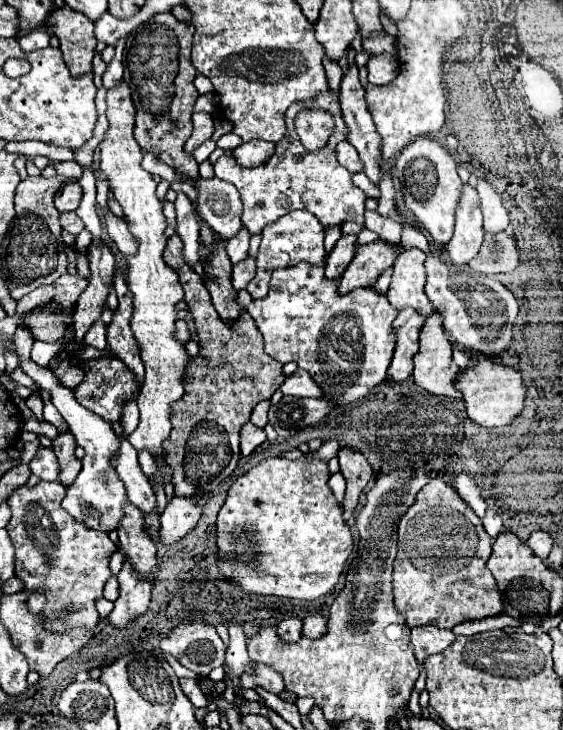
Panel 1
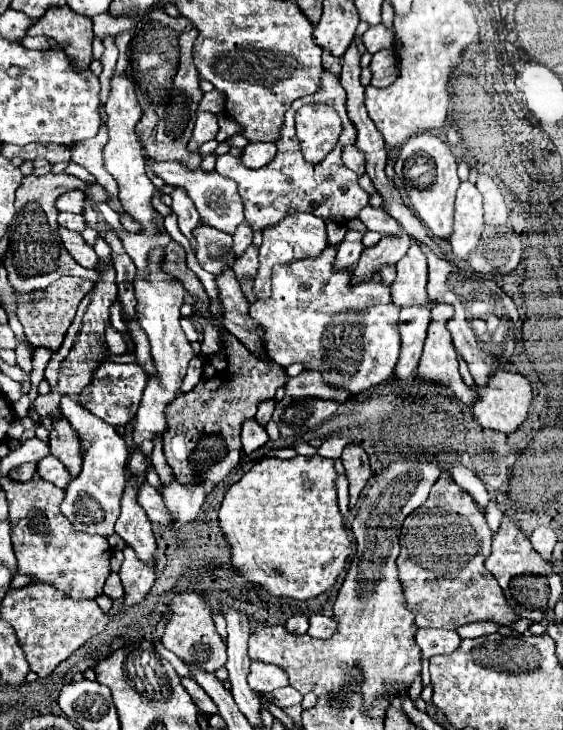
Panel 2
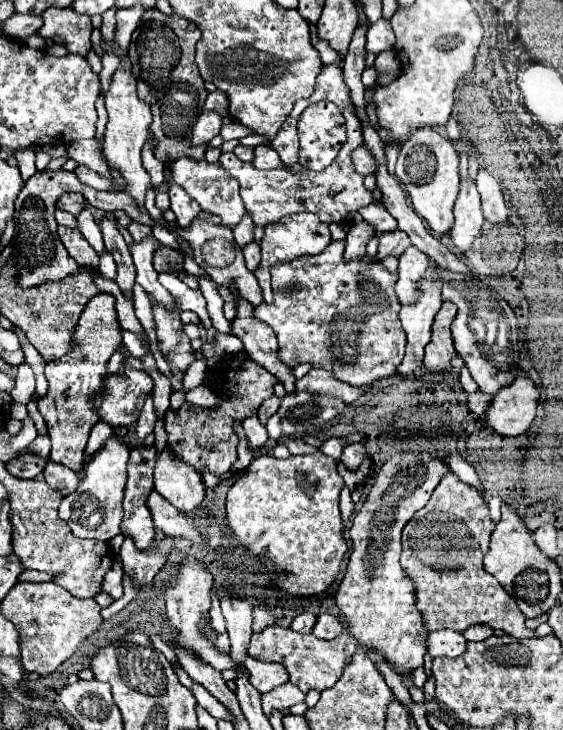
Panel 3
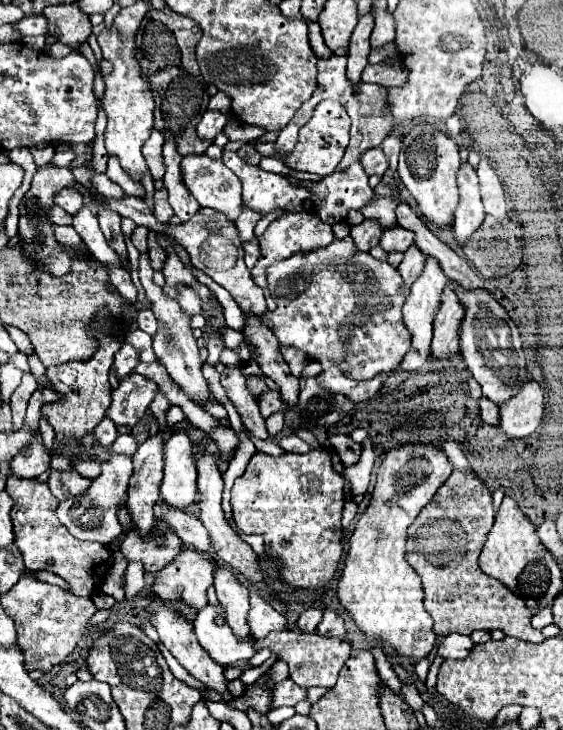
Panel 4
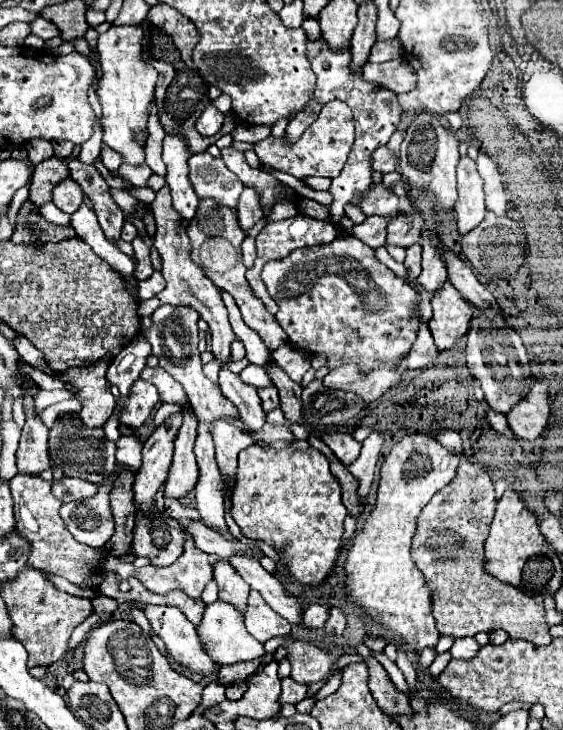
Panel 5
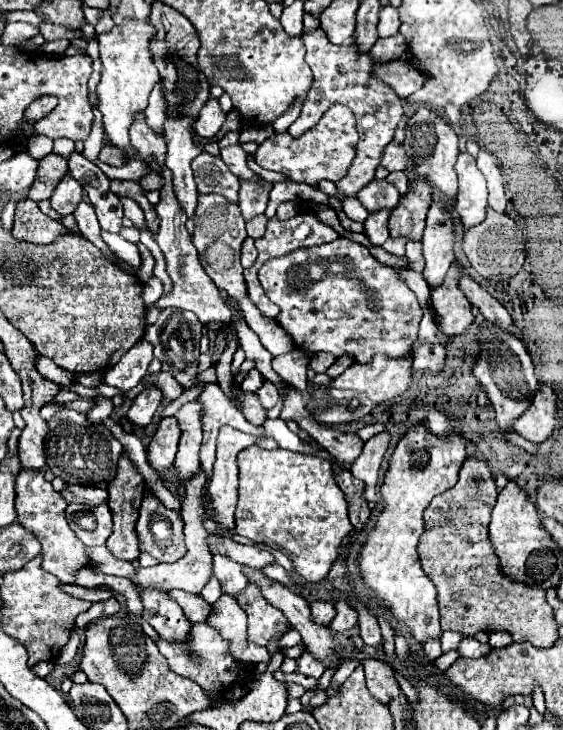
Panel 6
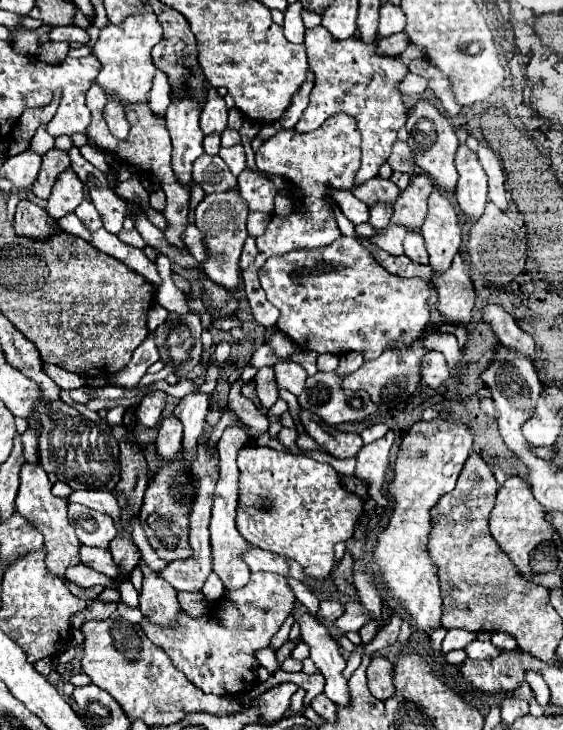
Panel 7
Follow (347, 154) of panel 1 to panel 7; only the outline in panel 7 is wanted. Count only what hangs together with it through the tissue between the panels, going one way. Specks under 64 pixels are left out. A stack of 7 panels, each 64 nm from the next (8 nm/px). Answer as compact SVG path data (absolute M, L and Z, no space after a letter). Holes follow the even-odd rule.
M396 142L392 148L392 154L388 158L388 164L392 166L392 170L398 172L412 172L414 174L414 154L408 146L408 142Z

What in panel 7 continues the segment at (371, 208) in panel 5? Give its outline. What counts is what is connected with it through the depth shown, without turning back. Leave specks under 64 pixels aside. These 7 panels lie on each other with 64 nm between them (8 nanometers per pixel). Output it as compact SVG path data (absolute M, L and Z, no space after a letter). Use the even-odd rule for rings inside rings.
M374 176L372 180L362 182L352 190L352 194L362 200L366 206L374 206L376 202L394 202L400 194L398 186L392 180L384 180L380 176Z

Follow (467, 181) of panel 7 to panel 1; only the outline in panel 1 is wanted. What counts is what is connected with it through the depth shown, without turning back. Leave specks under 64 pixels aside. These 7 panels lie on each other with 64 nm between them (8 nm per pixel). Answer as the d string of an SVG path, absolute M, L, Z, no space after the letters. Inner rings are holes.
M464 184L456 210L456 230L452 240L446 244L450 260L454 264L468 264L478 254L482 238L484 232L482 232L480 198L476 188Z

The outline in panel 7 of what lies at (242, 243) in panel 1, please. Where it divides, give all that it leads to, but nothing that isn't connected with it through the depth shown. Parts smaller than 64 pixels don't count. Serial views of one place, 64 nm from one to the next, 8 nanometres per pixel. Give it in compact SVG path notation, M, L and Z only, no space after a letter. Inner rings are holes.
M246 168L238 176L238 188L240 188L240 194L244 196L244 200L248 202L248 208L252 212L254 210L266 212L266 214L274 212L276 188L274 188L274 184L266 176L262 176L262 174Z

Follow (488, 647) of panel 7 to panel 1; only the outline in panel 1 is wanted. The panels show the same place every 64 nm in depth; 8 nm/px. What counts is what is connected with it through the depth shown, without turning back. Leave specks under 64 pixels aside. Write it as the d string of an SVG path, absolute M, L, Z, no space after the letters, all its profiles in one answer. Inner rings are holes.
M436 626L412 628L412 646L418 662L424 662L424 658L446 650L454 640L456 636L452 630L442 630Z

